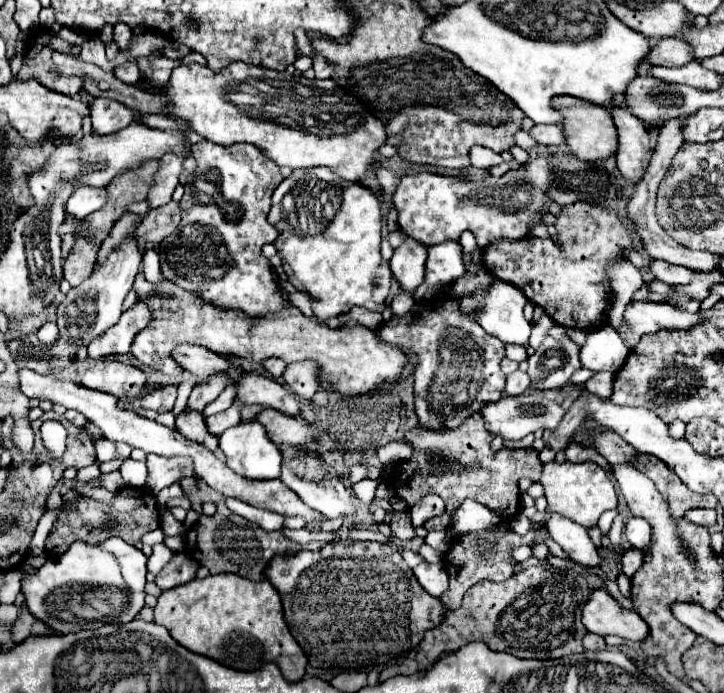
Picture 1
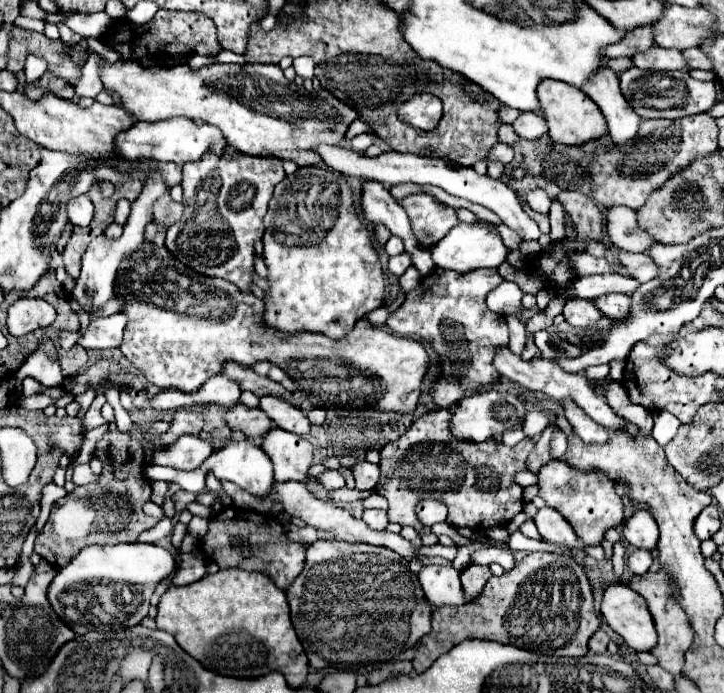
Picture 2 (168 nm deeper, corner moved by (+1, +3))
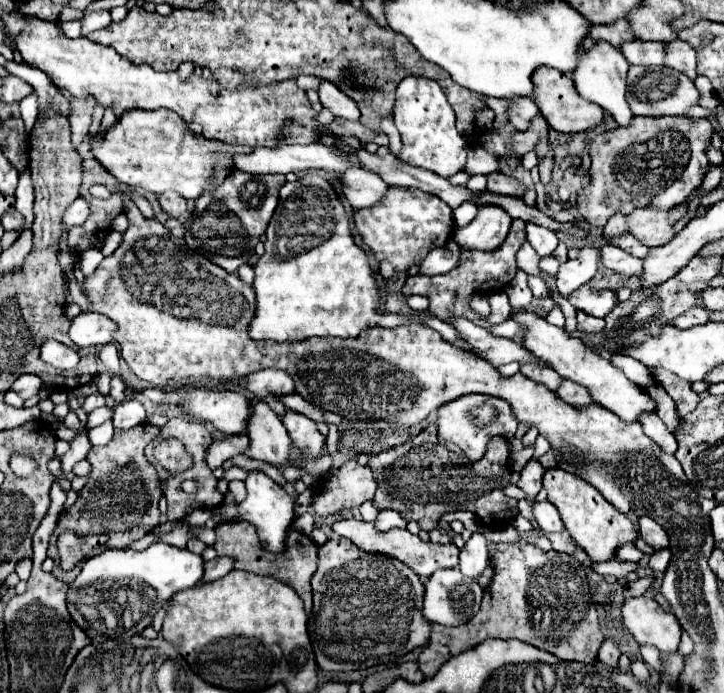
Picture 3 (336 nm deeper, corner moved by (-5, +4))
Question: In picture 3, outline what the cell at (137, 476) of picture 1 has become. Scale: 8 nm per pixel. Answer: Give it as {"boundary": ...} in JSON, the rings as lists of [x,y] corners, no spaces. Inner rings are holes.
{"boundary":[[[251,472],[249,478],[247,478],[247,498],[241,502],[241,504],[223,504],[219,508],[219,514],[221,516],[214,516],[213,521],[210,524],[205,524],[202,527],[190,527],[188,532],[188,538],[197,538],[198,532],[201,528],[207,527],[214,529],[221,524],[223,520],[245,520],[245,522],[251,522],[257,530],[259,530],[259,540],[261,540],[261,546],[263,550],[267,552],[273,552],[273,554],[279,554],[285,550],[285,544],[287,544],[287,534],[291,530],[291,524],[295,520],[295,498],[289,496],[277,482],[273,482],[267,474],[263,472]]]}

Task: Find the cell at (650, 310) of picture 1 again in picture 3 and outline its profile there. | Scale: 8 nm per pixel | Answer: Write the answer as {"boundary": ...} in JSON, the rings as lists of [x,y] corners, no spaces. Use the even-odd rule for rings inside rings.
{"boundary":[[[589,284],[579,286],[577,290],[573,290],[567,300],[577,308],[583,310],[585,314],[597,316],[597,318],[605,318],[613,306],[617,304],[617,296],[611,290],[601,290],[601,288],[593,288]]]}

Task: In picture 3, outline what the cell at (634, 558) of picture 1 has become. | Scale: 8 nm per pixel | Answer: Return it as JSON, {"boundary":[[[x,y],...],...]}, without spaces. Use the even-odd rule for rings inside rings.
{"boundary":[[[663,548],[663,550],[657,550],[651,560],[649,560],[649,566],[655,570],[655,572],[665,572],[667,566],[669,566],[669,560],[671,560],[671,550],[669,548]]]}

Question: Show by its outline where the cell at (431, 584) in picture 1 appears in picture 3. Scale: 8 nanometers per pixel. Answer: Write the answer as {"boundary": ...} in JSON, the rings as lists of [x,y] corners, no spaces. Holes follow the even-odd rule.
{"boundary":[[[457,568],[451,570],[437,570],[429,582],[425,584],[425,602],[423,602],[423,616],[431,624],[441,626],[461,626],[463,622],[469,622],[471,616],[479,612],[481,606],[481,594],[483,588],[477,584],[477,580],[465,578]]]}

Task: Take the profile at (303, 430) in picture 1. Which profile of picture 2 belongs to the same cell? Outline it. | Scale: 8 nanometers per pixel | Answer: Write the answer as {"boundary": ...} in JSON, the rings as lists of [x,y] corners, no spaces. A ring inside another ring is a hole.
{"boundary":[[[243,403],[231,407],[225,413],[225,421],[231,429],[241,431],[247,439],[253,439],[255,443],[259,443],[275,427],[275,423],[265,415],[265,411],[261,411],[259,407],[249,409]]]}

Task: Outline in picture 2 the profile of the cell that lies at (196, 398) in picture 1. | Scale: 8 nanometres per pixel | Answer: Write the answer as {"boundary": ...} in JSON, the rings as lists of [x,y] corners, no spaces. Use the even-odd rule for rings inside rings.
{"boundary":[[[177,409],[173,413],[171,429],[157,439],[157,445],[171,445],[185,433],[197,435],[203,429],[203,425],[205,425],[205,421],[203,421],[203,415],[199,411],[195,411],[195,409]]]}

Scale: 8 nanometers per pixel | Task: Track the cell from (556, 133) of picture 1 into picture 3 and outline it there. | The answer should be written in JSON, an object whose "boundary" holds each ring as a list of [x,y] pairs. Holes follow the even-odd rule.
{"boundary":[[[513,98],[509,108],[507,108],[507,116],[509,122],[517,128],[517,130],[527,130],[531,124],[531,118],[539,114],[537,104],[531,98]]]}

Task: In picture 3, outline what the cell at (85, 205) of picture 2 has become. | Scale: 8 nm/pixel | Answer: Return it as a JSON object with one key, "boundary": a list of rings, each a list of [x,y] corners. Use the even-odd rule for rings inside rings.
{"boundary":[[[77,198],[71,206],[67,206],[67,210],[63,214],[63,224],[67,228],[79,226],[79,224],[83,224],[87,220],[87,216],[89,216],[89,204],[83,198]]]}

